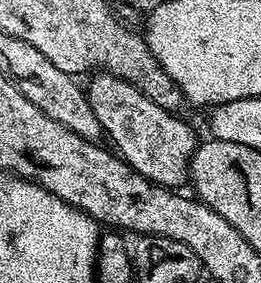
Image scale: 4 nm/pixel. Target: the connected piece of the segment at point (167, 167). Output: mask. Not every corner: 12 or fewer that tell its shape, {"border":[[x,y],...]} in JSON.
{"border":[[116,75],[86,94],[120,158],[169,189],[189,178],[191,125]]}

